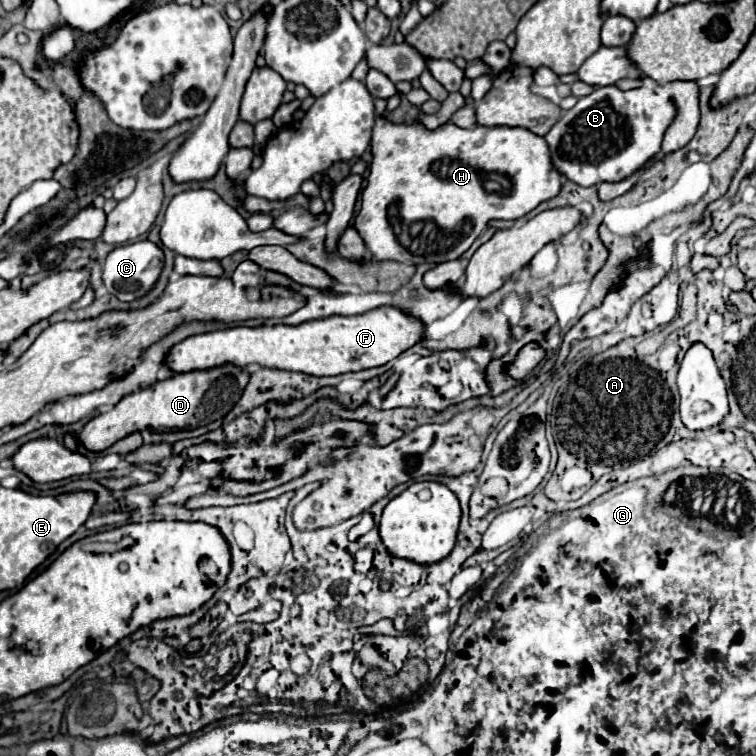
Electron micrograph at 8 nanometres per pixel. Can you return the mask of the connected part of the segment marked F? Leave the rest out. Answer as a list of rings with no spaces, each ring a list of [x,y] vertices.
[[[382,306],[360,316],[330,316],[298,326],[234,326],[188,336],[168,350],[164,364],[174,372],[208,370],[232,362],[236,366],[262,364],[268,368],[292,370],[312,376],[336,376],[344,372],[382,366],[420,340],[422,324],[416,318],[410,318],[396,308]]]

